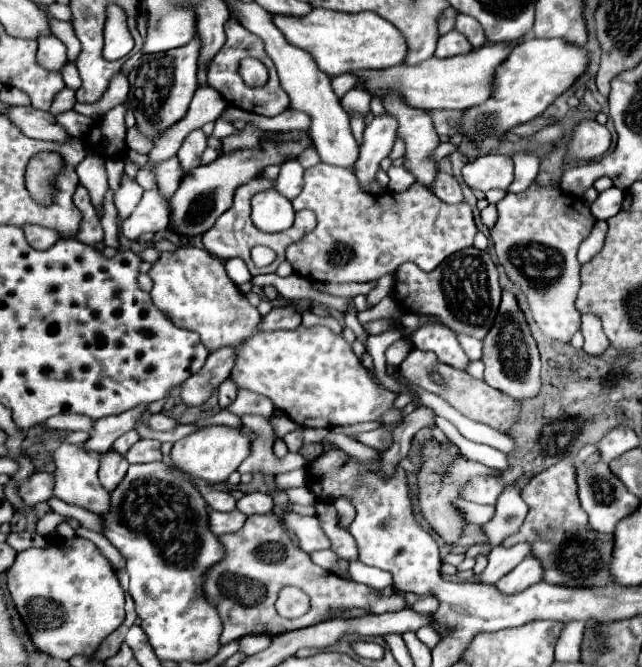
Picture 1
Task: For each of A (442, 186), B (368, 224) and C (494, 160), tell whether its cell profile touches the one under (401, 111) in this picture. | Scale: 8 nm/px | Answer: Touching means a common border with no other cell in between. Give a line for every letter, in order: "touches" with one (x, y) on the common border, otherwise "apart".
A: touches (435, 179)
B: touches (422, 185)
C: apart

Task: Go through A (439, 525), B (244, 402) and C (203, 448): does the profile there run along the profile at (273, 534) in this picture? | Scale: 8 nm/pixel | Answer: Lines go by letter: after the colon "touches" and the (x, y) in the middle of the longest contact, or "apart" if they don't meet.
A: apart
B: apart
C: apart

